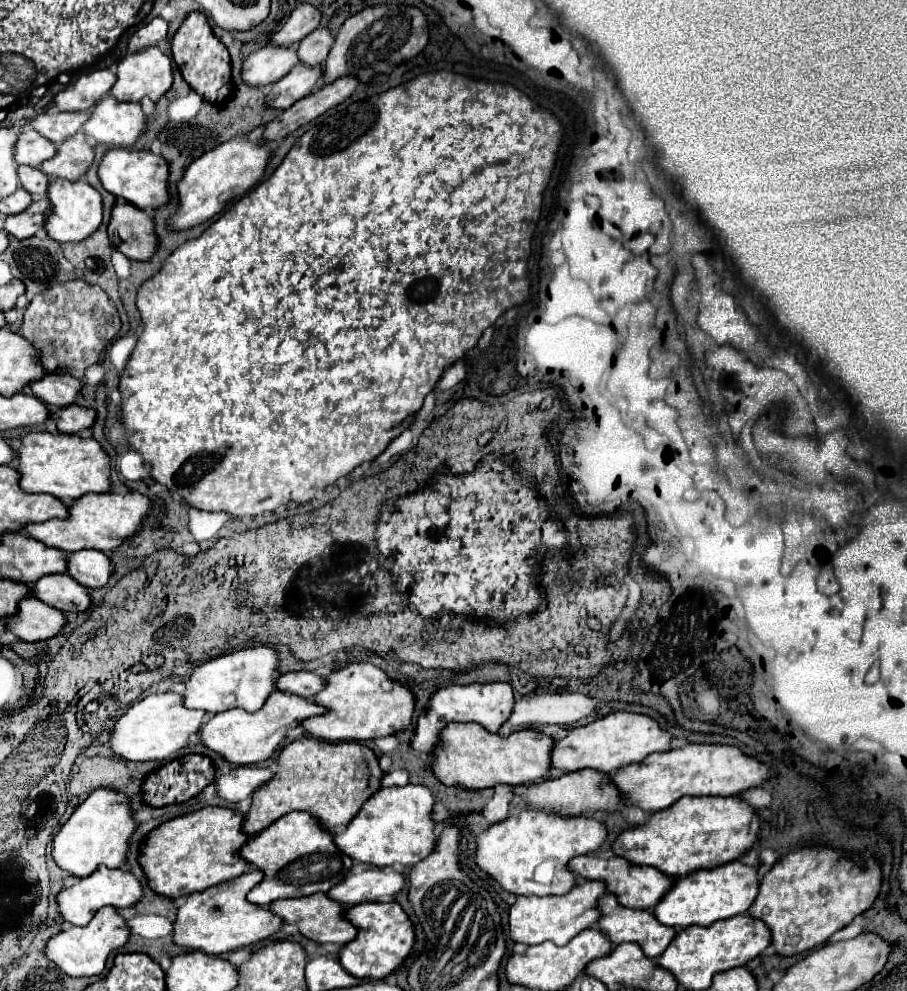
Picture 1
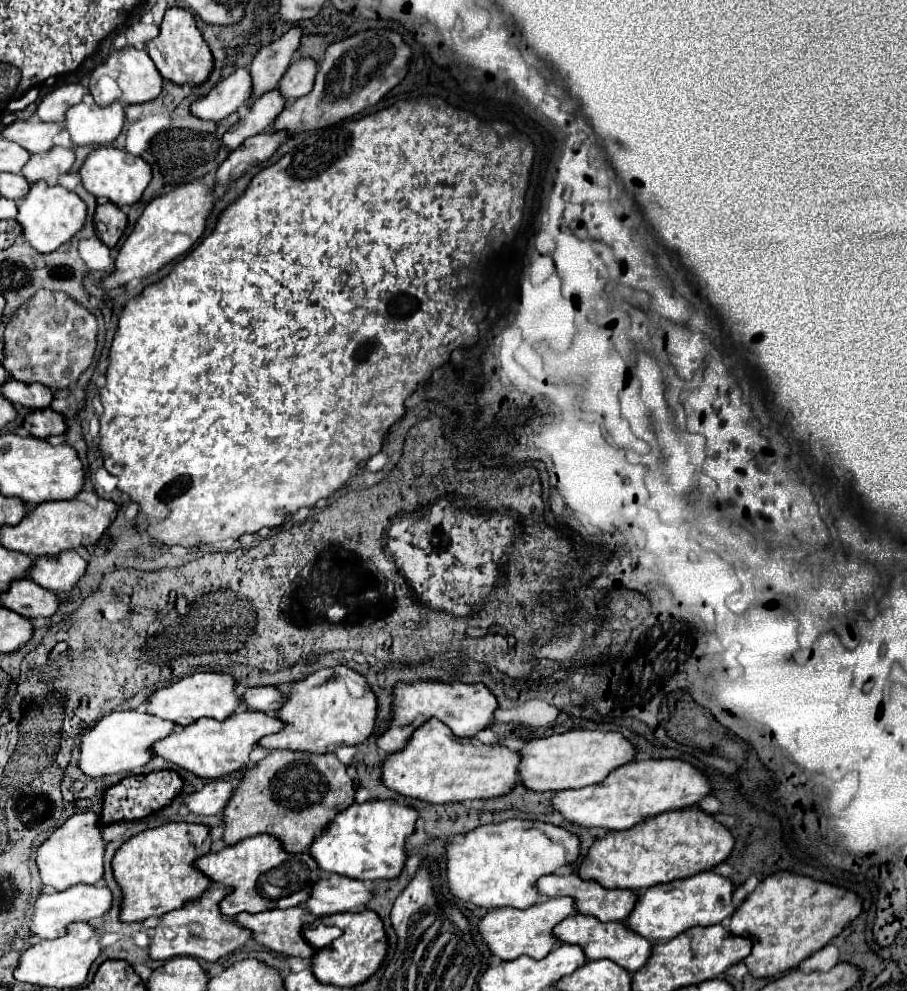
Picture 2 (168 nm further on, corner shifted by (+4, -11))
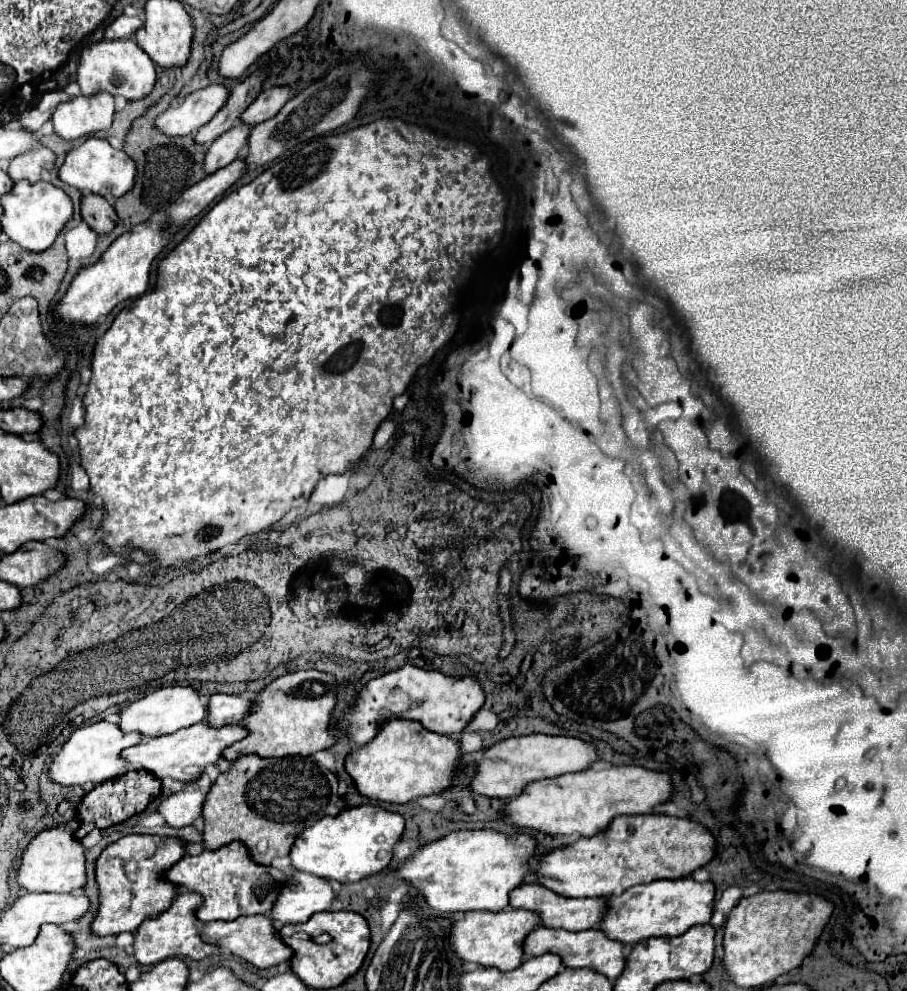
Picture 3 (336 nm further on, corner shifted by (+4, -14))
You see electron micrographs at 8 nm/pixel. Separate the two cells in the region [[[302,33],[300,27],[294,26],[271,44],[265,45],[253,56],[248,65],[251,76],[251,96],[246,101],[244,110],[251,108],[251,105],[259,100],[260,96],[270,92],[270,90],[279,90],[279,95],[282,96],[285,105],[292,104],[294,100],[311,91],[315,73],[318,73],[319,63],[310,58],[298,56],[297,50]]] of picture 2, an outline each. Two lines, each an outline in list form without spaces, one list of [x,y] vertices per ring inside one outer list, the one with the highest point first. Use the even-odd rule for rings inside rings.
[[[294,26],[271,44],[259,50],[248,65],[251,76],[251,96],[244,110],[259,100],[260,96],[276,89],[278,81],[298,56],[302,29]]]
[[[297,56],[293,59],[276,86],[285,105],[292,104],[294,100],[311,91],[318,66],[319,63],[310,58]]]

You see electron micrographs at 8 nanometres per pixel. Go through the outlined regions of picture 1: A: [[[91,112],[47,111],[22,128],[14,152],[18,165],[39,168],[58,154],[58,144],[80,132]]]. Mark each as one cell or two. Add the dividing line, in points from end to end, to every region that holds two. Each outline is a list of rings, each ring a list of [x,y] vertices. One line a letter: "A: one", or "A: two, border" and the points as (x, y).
A: two, border (28, 125), (42, 135), (56, 145)

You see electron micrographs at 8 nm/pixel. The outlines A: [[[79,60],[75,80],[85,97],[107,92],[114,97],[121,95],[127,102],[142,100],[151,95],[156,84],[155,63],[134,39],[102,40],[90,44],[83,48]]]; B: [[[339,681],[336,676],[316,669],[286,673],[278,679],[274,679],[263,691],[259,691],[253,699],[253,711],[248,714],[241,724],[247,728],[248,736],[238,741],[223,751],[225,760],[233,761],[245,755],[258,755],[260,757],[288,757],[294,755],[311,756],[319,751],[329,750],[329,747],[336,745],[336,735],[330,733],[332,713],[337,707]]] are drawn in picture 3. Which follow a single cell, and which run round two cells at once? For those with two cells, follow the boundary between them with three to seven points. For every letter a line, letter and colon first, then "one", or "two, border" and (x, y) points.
A: one
B: one

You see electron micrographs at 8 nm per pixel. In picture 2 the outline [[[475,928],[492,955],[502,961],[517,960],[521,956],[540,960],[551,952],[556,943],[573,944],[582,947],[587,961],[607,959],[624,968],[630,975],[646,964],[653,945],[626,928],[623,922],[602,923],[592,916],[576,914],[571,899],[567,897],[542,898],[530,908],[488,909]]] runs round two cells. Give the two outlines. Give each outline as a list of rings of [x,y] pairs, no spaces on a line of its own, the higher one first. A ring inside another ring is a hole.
[[[567,897],[547,899],[542,898],[530,908],[493,908],[482,917],[476,925],[476,931],[493,956],[502,961],[517,960],[521,956],[529,956],[540,960],[555,947],[555,936],[551,935],[551,929],[559,921],[575,913],[571,899]]]
[[[576,913],[559,921],[559,924],[555,924],[554,928],[551,929],[551,935],[555,936],[556,943],[582,947],[583,956],[586,957],[587,961],[607,959],[624,968],[630,975],[646,964],[653,945],[646,941],[646,938],[626,928],[623,922],[602,923],[592,916],[583,916]]]

